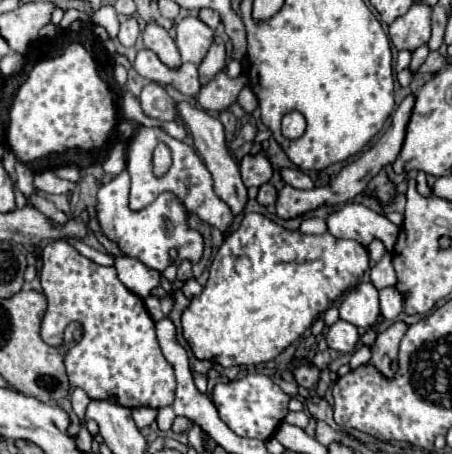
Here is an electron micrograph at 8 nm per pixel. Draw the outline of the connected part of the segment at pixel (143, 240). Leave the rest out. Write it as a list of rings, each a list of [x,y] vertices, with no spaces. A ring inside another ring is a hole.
[[[128,172],[109,179],[105,185],[101,185],[97,193],[97,221],[103,231],[103,235],[117,243],[121,253],[139,259],[149,269],[155,269],[163,273],[163,269],[171,263],[181,265],[183,261],[197,263],[203,257],[203,237],[199,231],[191,229],[187,225],[187,211],[183,201],[177,199],[175,193],[161,193],[149,207],[143,211],[129,211],[128,200],[130,191],[130,176]],[[171,249],[177,249],[177,257],[173,259],[169,255]]]

